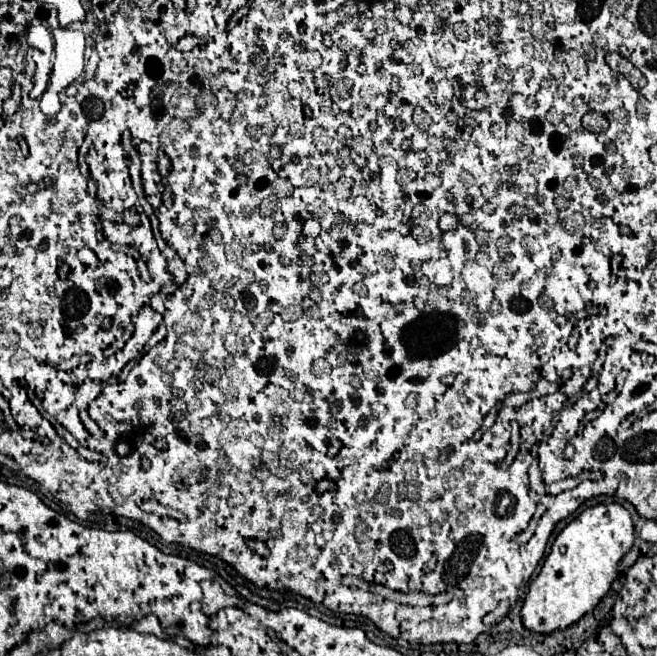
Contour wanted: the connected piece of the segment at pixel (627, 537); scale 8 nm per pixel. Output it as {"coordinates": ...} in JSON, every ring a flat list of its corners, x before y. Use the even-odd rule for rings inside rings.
{"coordinates":[[599,503,593,507,587,507,581,511,567,527,557,535,551,553,547,555,539,577,529,585,529,593,523,603,523,625,537,633,553,633,557,629,565,629,573,623,577,623,583,615,591,613,595,605,603,599,603,595,611,589,613,579,617,577,617,567,621,557,631,549,635,543,635,531,629,511,619,503]]}

